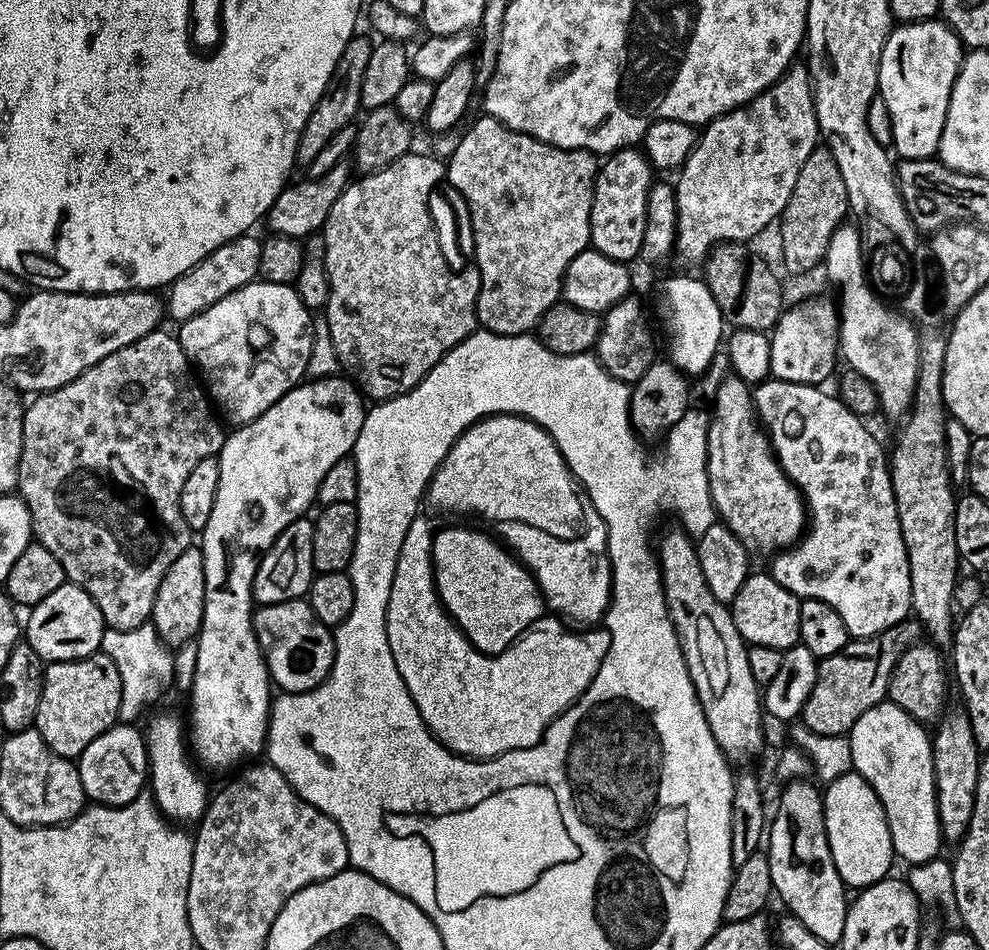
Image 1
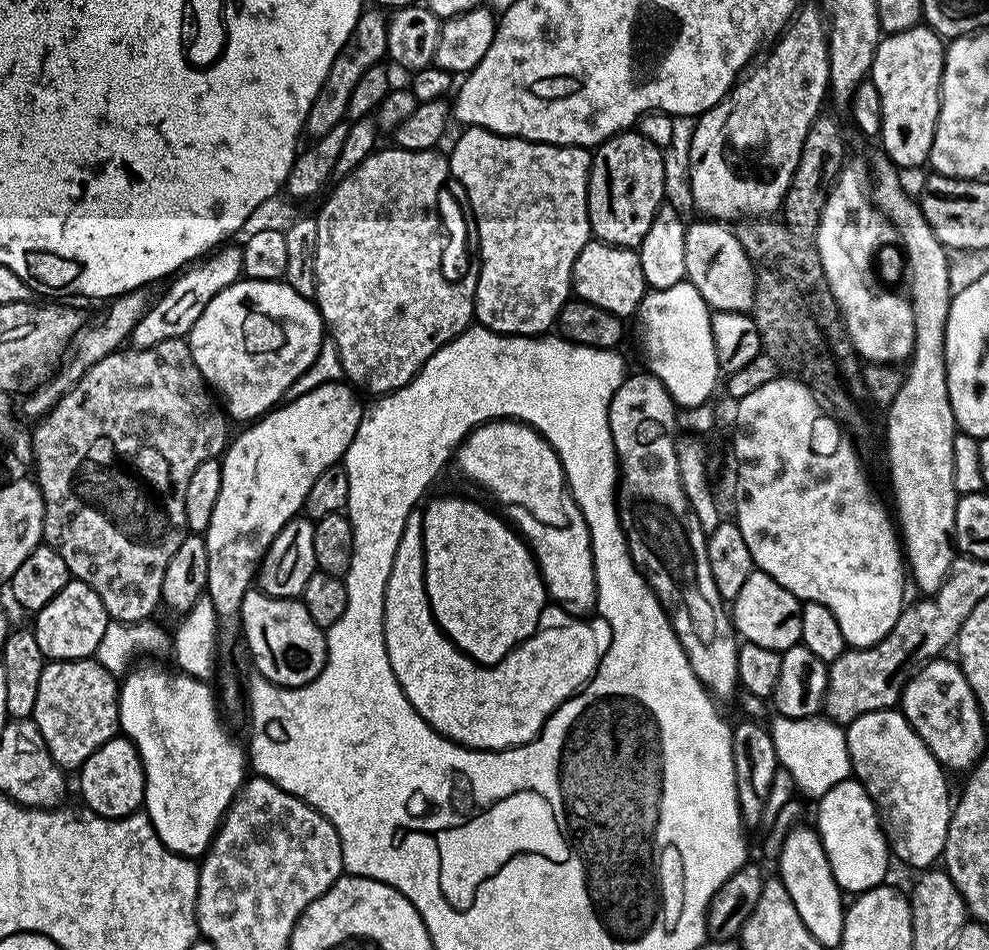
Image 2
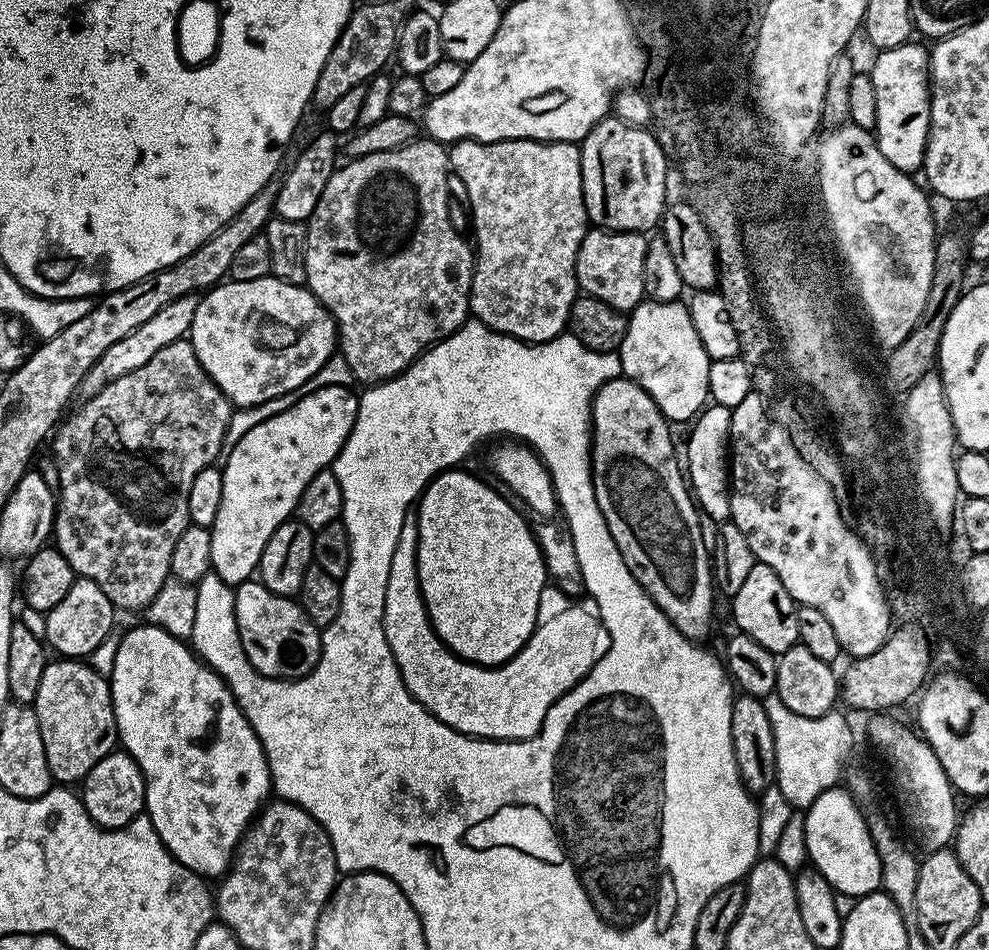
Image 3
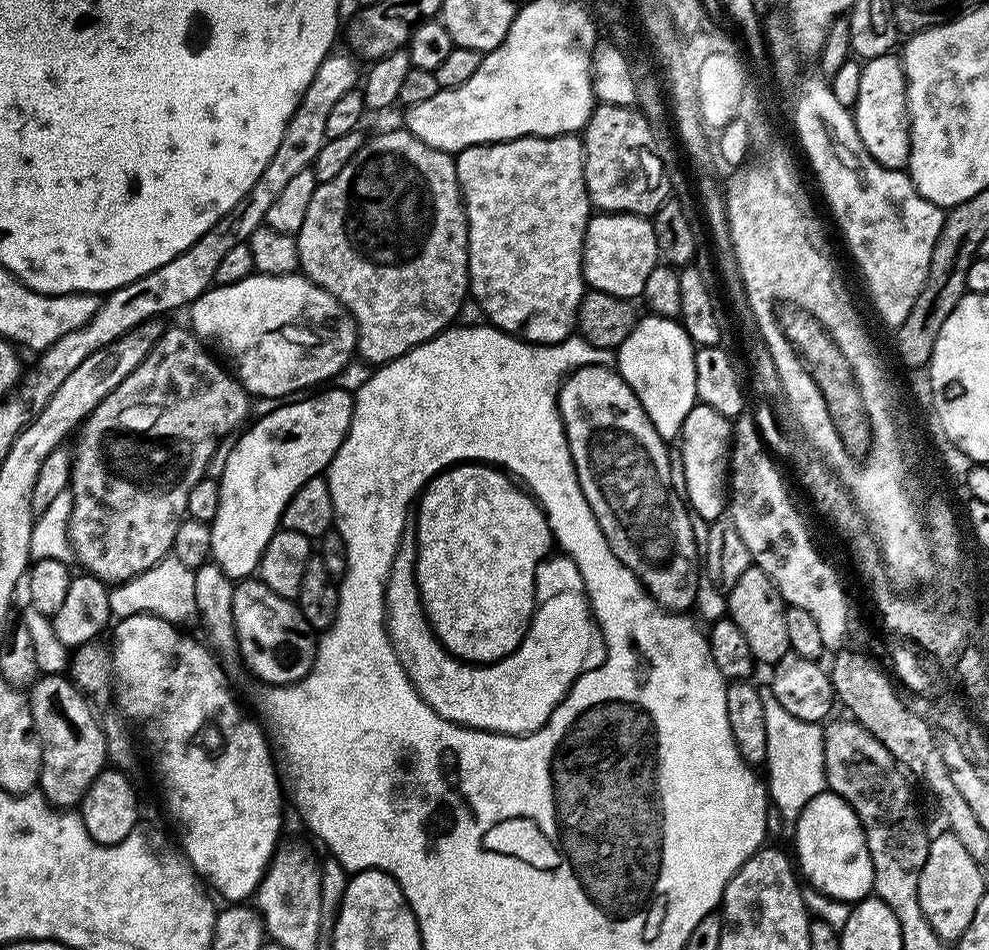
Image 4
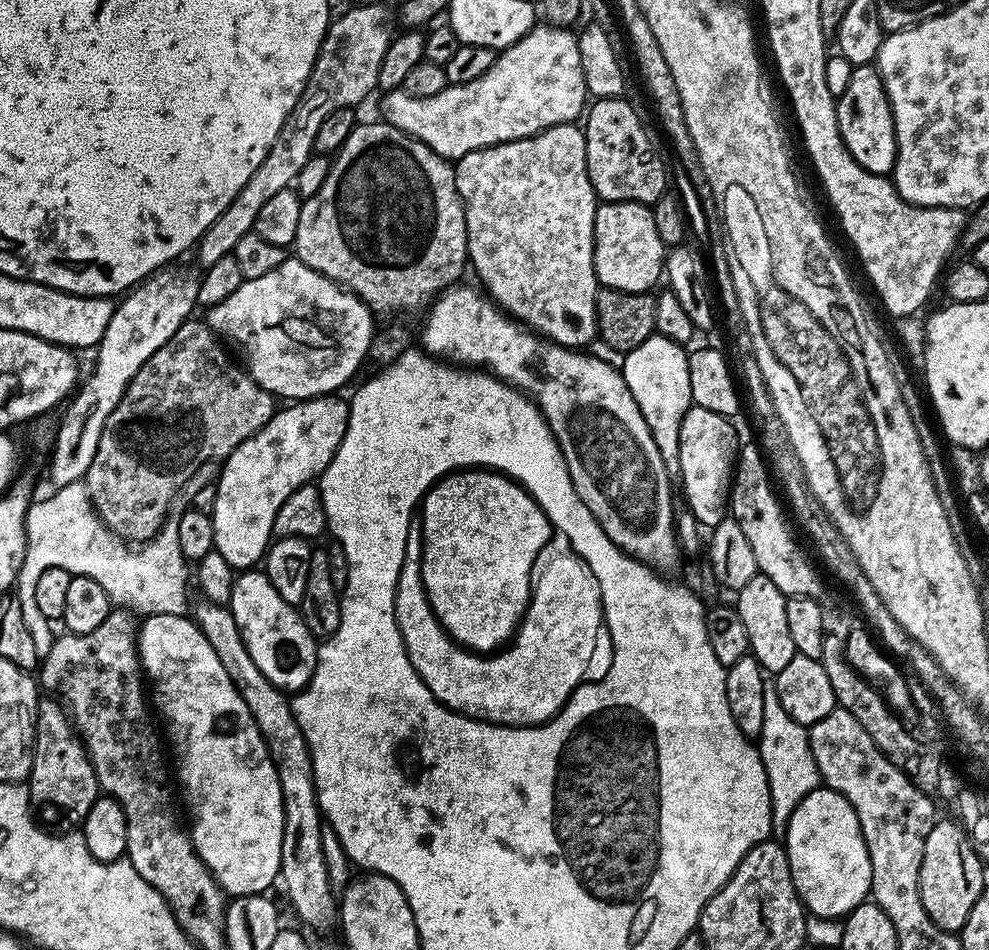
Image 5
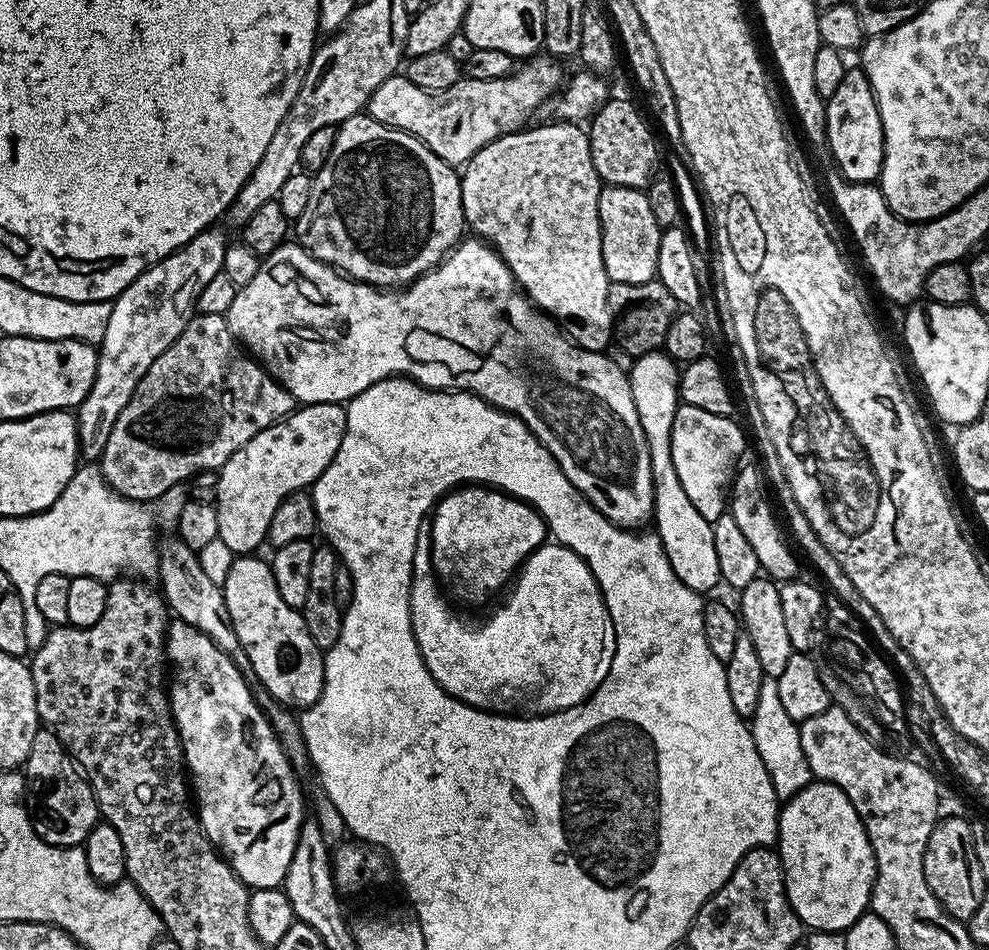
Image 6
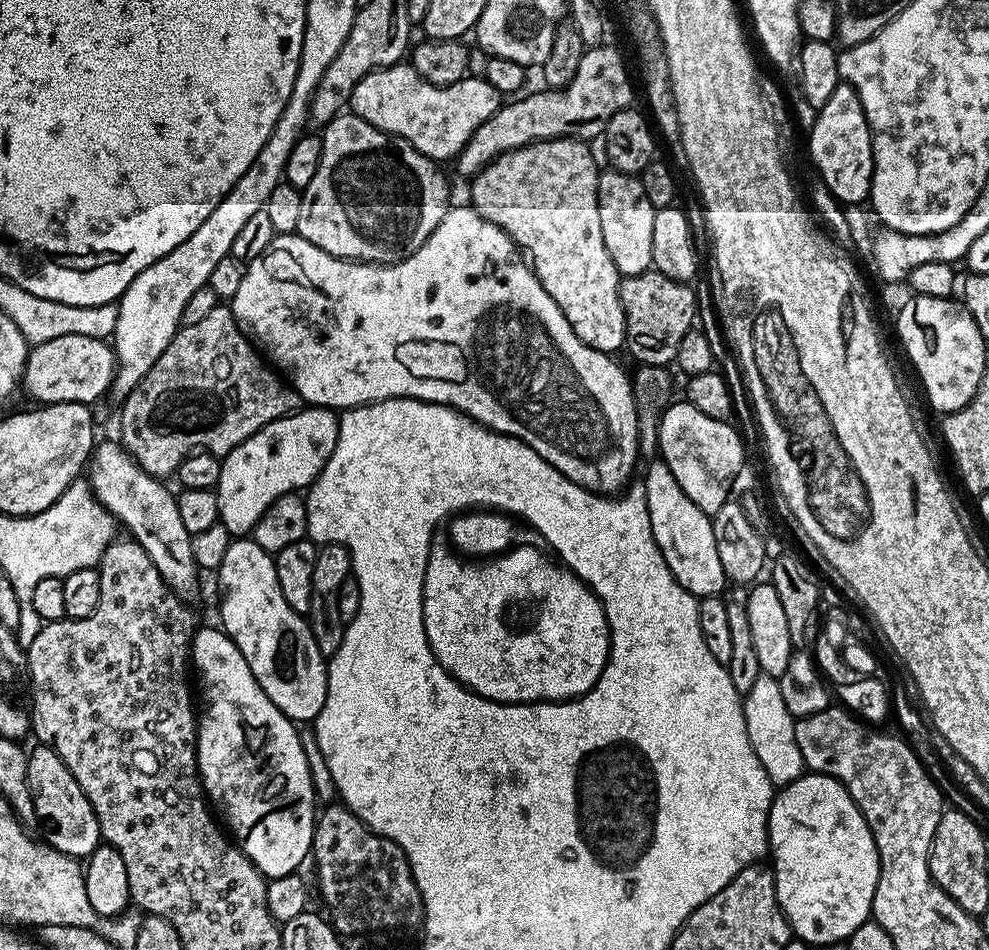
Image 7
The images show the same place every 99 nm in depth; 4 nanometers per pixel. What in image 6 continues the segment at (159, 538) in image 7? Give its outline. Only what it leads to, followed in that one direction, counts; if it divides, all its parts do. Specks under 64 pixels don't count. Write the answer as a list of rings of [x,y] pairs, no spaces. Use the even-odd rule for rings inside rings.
[[[179,537],[170,538],[166,541],[163,539],[157,551],[157,577],[165,605],[177,619],[202,630],[210,637],[211,641],[235,662],[241,673],[245,676],[251,675],[252,667],[241,643],[238,642],[237,634],[234,633],[221,585],[211,581],[203,572],[196,552],[190,550]]]

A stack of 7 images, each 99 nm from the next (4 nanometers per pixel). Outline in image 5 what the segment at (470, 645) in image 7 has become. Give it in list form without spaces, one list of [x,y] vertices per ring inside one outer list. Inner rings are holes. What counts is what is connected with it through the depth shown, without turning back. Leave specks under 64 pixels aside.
[[[413,518],[406,534],[406,554],[394,594],[394,618],[398,622],[398,634],[402,634],[402,642],[406,646],[410,666],[414,666],[414,670],[420,675],[422,682],[426,682],[430,694],[434,694],[438,702],[464,716],[473,716],[476,720],[486,720],[490,724],[531,726],[552,719],[571,698],[579,684],[603,678],[606,670],[610,670],[612,639],[604,621],[600,587],[594,574],[579,556],[567,555],[552,556],[545,562],[544,569],[539,569],[528,608],[507,647],[495,654],[477,654],[457,644],[431,608],[420,565],[423,558],[423,530],[421,521]]]

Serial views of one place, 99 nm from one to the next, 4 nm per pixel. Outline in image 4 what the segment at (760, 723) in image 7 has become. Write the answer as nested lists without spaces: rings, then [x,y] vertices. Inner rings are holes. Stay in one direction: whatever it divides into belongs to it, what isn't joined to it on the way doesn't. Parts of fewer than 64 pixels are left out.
[[[771,687],[760,688],[762,711],[766,713],[766,787],[773,809],[780,811],[780,820],[788,826],[795,825],[800,811],[819,792],[825,791],[828,779],[824,769],[824,729],[817,722],[806,722],[794,718],[778,698],[774,698]]]

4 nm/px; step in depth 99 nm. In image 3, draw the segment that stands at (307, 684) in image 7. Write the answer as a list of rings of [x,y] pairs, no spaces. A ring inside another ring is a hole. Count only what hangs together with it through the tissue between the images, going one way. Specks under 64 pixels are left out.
[[[256,578],[243,580],[241,584],[235,585],[235,590],[234,610],[238,622],[238,634],[242,638],[246,658],[250,658],[252,665],[264,676],[272,676],[275,680],[301,680],[303,676],[310,674],[320,660],[322,632],[314,626],[314,622],[310,622],[310,618],[301,610],[299,603],[287,596],[274,594]]]

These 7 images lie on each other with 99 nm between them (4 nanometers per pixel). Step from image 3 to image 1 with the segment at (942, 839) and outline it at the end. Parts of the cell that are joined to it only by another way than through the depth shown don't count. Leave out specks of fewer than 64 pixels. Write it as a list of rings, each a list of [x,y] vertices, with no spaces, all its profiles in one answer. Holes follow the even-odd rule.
[[[885,702],[866,710],[847,733],[852,767],[866,778],[886,810],[892,851],[908,866],[928,863],[941,855],[942,837],[934,786],[934,758],[929,729],[897,704]]]

